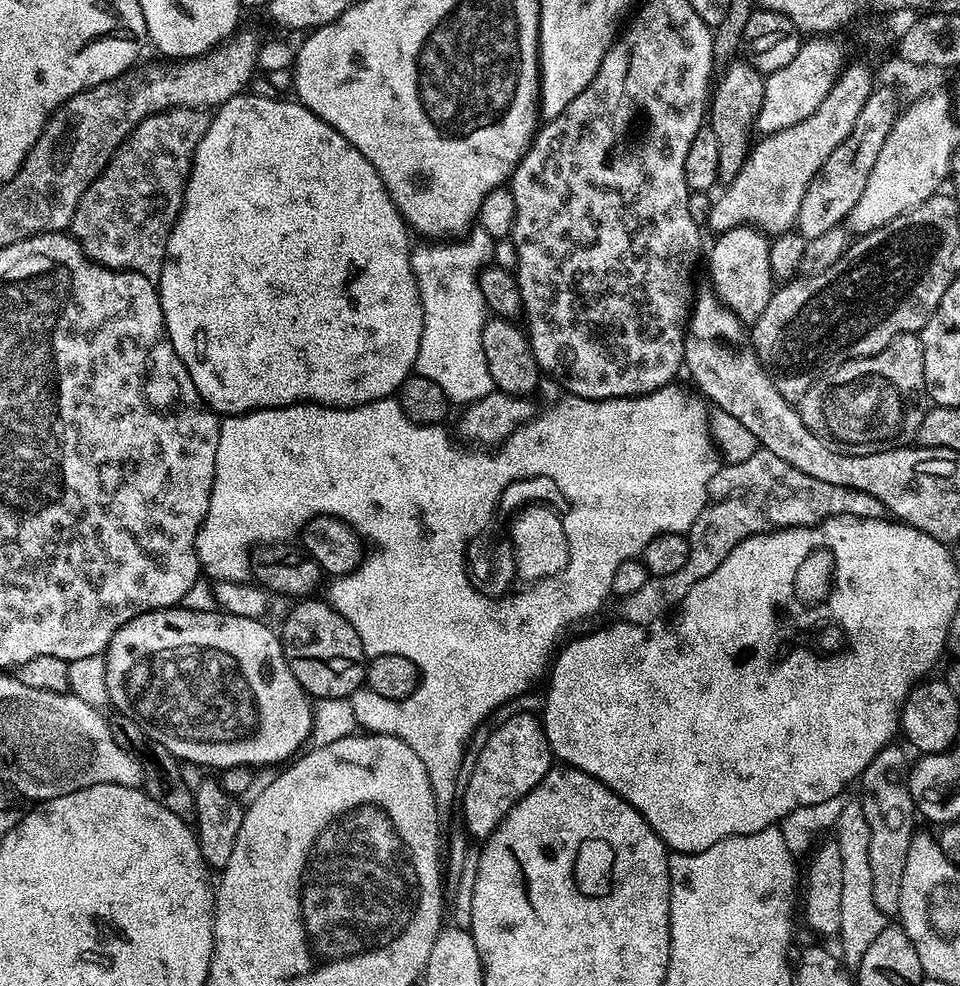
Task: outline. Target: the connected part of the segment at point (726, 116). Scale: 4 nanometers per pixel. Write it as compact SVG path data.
M744 58L733 59L724 69L724 77L720 81L717 79L714 84L710 104L710 127L718 138L719 183L727 186L736 179L753 147L752 136L754 137L756 116L760 113L764 97L765 77Z

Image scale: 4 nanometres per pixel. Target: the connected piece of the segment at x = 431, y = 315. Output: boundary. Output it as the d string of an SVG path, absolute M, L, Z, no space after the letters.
M424 242L421 248L412 248L412 269L424 315L415 371L430 378L430 382L438 382L449 401L456 403L457 400L460 406L467 406L494 391L482 346L484 325L490 319L490 309L478 281L472 284L464 272L456 272L456 268L440 264L443 250L445 245L440 242Z

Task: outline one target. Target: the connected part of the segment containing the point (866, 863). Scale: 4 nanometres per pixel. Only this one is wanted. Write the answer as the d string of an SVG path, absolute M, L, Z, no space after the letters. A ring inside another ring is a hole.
M848 802L838 814L834 827L834 843L842 854L842 918L840 919L839 955L849 969L860 965L862 954L882 934L886 918L874 906L874 886L870 886L870 826L866 826L866 814L859 802Z

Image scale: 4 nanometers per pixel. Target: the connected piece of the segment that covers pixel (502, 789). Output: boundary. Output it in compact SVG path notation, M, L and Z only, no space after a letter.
M520 712L509 720L504 720L484 740L468 785L463 785L464 824L469 837L483 838L490 835L500 824L500 819L512 809L525 794L544 780L544 775L554 767L552 747L544 733L544 725L539 715L531 716Z

